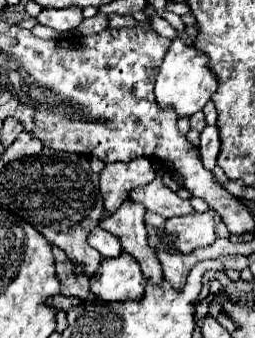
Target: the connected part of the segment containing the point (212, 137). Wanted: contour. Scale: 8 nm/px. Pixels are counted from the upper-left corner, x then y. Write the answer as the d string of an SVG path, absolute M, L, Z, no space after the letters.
M208 125L204 127L204 131L200 133L200 159L204 163L206 169L214 169L218 153L220 153L220 131L216 125Z

